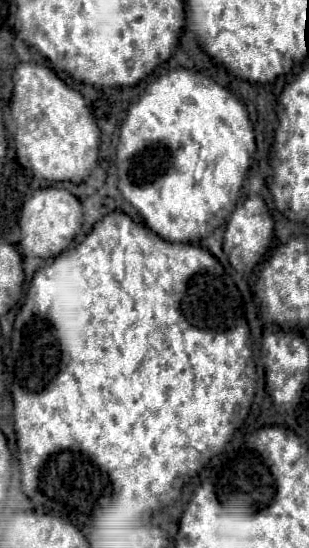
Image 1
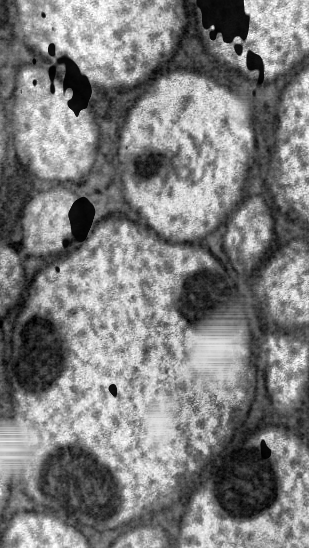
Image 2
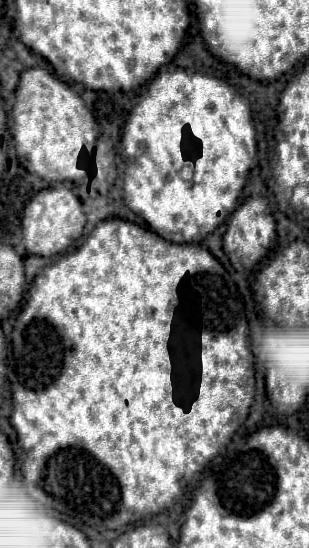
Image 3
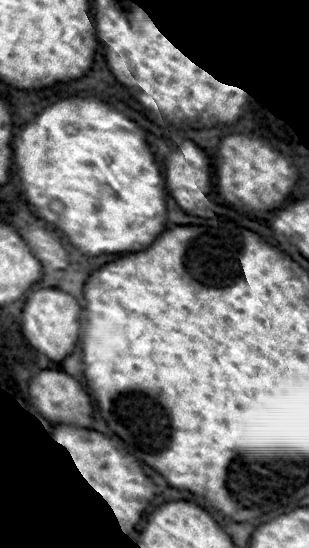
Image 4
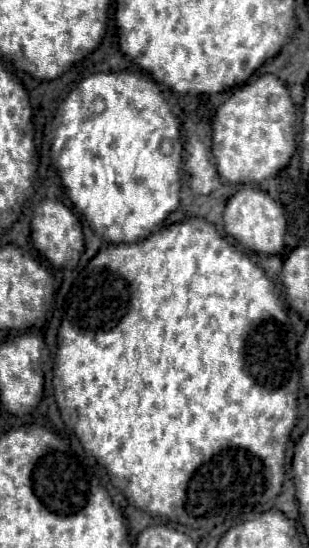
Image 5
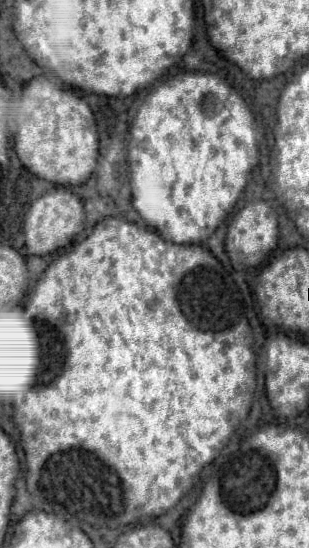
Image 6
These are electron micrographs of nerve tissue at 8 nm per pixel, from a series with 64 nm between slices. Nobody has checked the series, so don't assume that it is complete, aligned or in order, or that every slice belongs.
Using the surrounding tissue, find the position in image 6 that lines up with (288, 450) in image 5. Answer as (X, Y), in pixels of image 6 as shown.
(20, 450)

